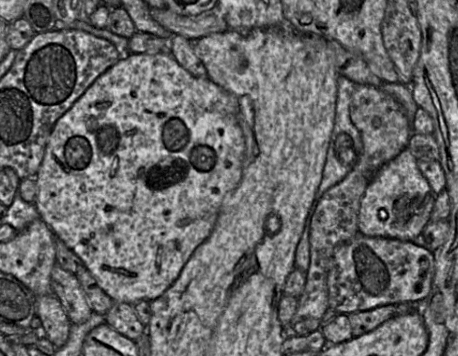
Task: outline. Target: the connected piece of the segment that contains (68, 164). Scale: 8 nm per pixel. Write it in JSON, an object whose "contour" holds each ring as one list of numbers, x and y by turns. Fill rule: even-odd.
{"contour":[[168,51,127,54,100,75,54,125,35,176,37,195,34,204,40,218,83,261,103,291,114,302,134,306,140,301,153,301,160,297,178,278,195,249,210,236,224,198,241,182,245,149,245,137,237,121,234,102,227,91,208,77,191,75]]}

